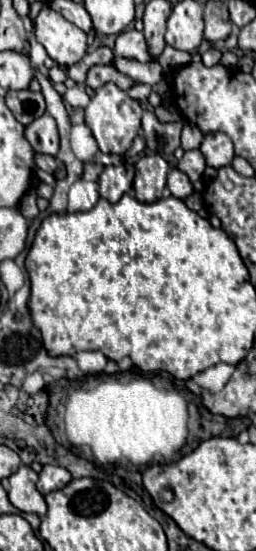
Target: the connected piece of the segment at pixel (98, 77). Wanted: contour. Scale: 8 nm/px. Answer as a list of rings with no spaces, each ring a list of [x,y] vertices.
[[[93,66],[89,72],[87,72],[87,86],[97,90],[101,88],[103,84],[107,82],[113,82],[117,84],[121,90],[129,90],[135,82],[131,78],[127,78],[125,74],[117,72],[113,66]]]

